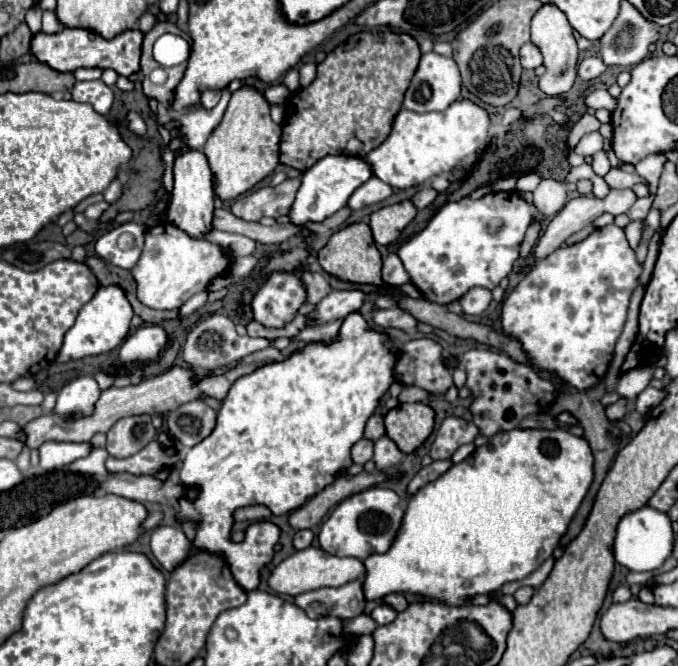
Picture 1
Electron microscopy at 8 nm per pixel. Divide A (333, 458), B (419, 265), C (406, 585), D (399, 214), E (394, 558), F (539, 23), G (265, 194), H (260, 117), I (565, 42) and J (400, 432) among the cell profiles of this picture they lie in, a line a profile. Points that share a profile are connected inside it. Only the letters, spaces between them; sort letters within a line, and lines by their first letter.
A
B
C E
D
F I
G
H
J

